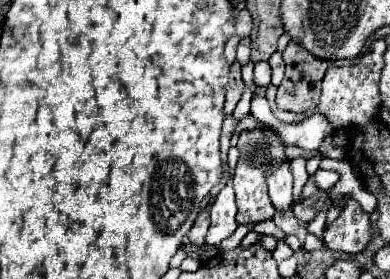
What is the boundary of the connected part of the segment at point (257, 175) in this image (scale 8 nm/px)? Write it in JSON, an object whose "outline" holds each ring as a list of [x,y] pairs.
{"outline":[[[265,128],[265,130],[243,130],[239,134],[237,148],[241,152],[235,172],[233,172],[233,188],[235,188],[235,198],[237,198],[237,224],[269,220],[275,214],[275,208],[271,206],[271,200],[267,194],[265,176],[275,168],[275,164],[281,158],[287,158],[283,150],[285,144],[273,130]]]}

